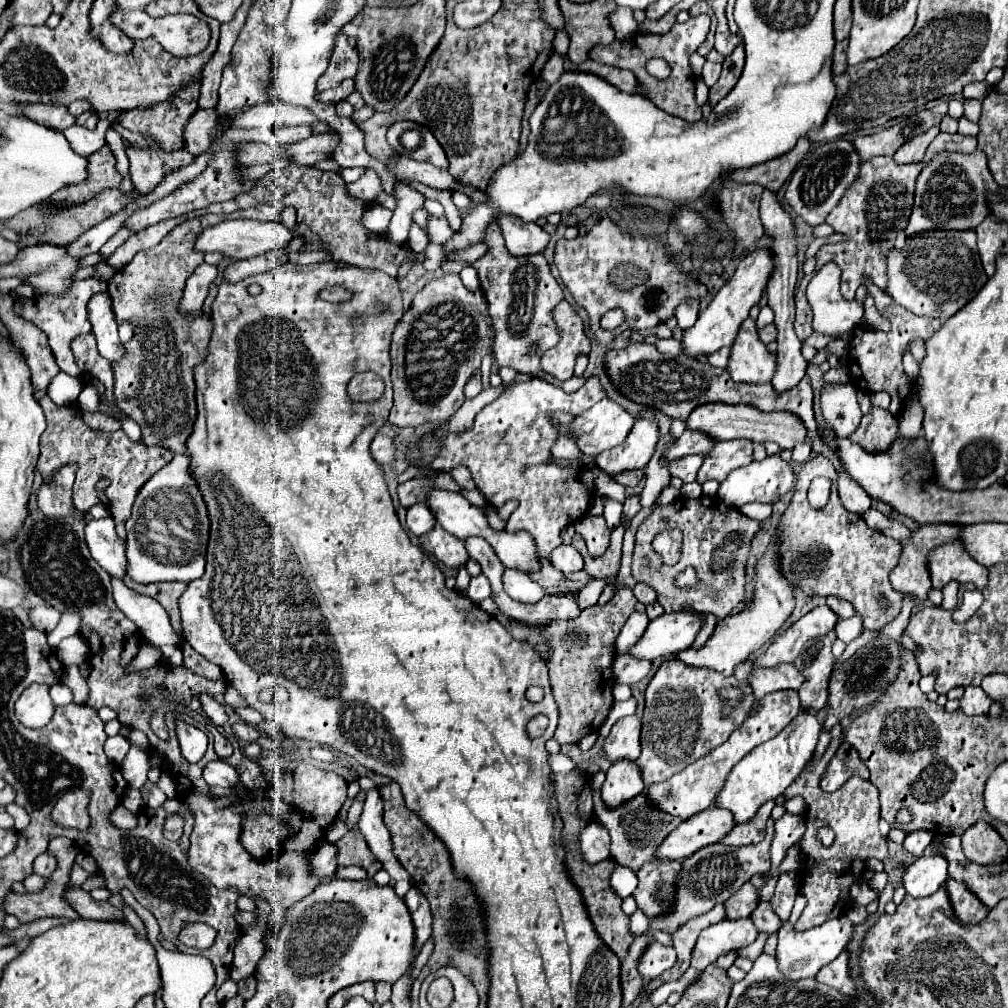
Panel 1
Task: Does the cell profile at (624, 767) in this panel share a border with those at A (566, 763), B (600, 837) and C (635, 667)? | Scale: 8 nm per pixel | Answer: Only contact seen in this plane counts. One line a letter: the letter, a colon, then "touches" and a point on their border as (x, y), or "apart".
A: apart
B: apart
C: apart

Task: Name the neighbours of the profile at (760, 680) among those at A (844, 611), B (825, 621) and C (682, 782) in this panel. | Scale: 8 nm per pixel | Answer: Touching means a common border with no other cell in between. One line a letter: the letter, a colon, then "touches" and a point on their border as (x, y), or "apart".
A: apart
B: touches (767, 667)
C: touches (779, 689)

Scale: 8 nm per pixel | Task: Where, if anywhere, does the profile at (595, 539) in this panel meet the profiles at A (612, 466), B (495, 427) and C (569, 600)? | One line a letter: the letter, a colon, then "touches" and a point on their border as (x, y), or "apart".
A: apart
B: touches (579, 519)
C: apart

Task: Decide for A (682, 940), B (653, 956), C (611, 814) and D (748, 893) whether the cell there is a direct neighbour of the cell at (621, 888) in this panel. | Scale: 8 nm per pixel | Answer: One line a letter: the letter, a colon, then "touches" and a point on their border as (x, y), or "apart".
A: apart
B: apart
C: touches (627, 867)
D: apart

